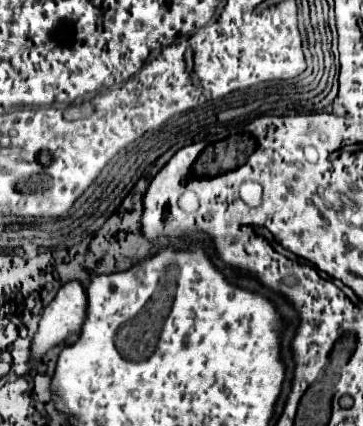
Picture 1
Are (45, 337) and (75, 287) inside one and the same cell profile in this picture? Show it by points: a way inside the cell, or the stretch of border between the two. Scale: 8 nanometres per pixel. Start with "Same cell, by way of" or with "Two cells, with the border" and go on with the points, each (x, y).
Same cell, by way of (59, 310)

